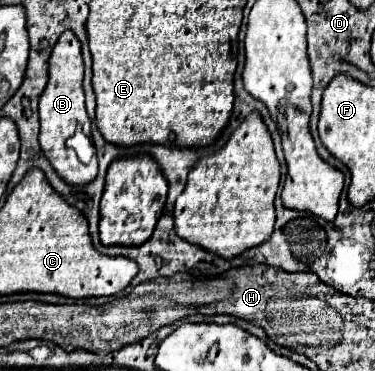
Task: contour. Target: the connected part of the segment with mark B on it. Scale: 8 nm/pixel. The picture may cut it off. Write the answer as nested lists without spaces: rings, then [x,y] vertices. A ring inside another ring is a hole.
[[[65,31],[59,41],[53,47],[53,53],[49,57],[49,81],[45,85],[45,91],[39,97],[39,145],[53,165],[53,169],[59,173],[61,179],[65,179],[69,185],[87,185],[97,175],[97,161],[81,163],[73,149],[65,147],[65,139],[73,135],[75,125],[81,123],[85,133],[91,133],[91,121],[85,111],[85,95],[83,95],[83,55],[81,55],[81,43],[75,37],[73,31]]]

